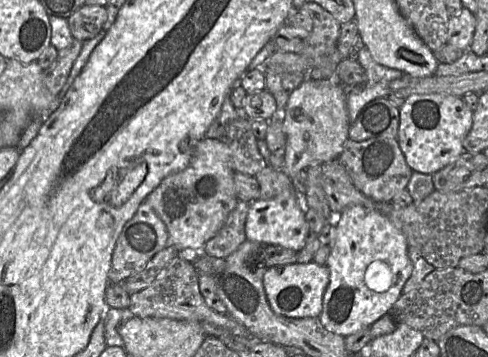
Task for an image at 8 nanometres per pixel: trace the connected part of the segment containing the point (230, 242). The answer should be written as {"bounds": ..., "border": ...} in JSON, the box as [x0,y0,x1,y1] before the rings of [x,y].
{"bounds":[204,201,251,258],"border":[[[238,201],[222,228],[209,239],[204,252],[217,258],[227,258],[246,240],[245,223],[251,202]]]}

